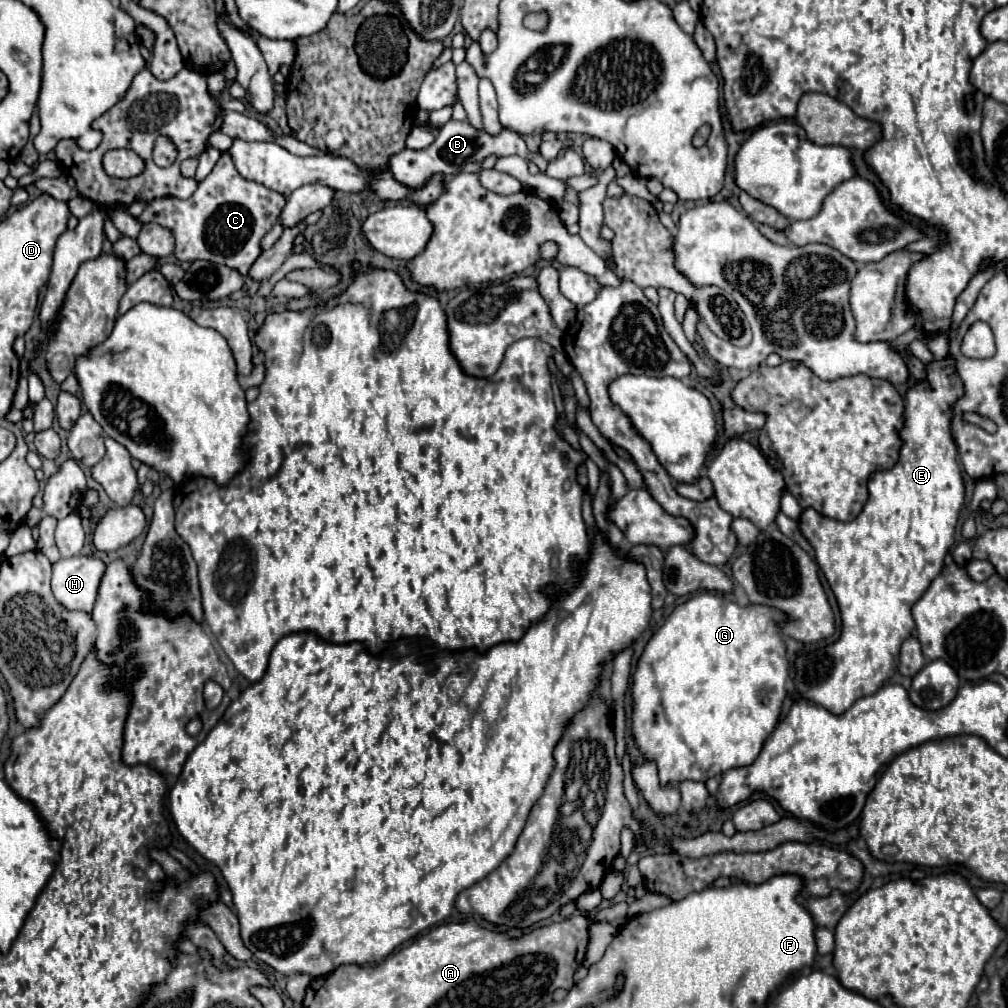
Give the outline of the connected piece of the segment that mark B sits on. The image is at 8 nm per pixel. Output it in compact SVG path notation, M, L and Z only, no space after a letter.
M449 121L439 133L437 139L431 147L421 149L421 151L411 151L411 149L403 149L395 155L389 157L389 167L395 175L397 181L405 183L407 187L421 187L429 175L435 173L443 173L447 179L457 175L465 165L469 163L483 163L489 155L497 155L497 157L505 157L505 155L519 155L527 161L535 161L539 165L539 169L545 173L547 163L541 157L533 157L533 153L527 149L523 137L511 129L501 129L499 135L489 135L487 131L477 131L469 121Z

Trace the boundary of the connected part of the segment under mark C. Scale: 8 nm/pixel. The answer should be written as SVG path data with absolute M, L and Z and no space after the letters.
M223 153L213 171L203 179L189 199L153 199L141 213L143 223L161 223L175 235L175 257L179 261L213 261L227 267L237 267L243 275L249 273L255 259L261 255L261 239L279 221L285 197L261 183L243 179L233 165L229 153Z

